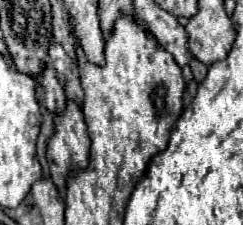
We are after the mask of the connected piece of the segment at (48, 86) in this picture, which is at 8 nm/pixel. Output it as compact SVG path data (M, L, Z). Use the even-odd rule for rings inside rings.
M46 67L40 75L40 87L44 89L44 97L42 97L42 103L46 105L46 109L50 113L56 113L56 115L62 115L64 113L64 107L66 107L66 95L64 95L64 89L62 85L58 83L56 79L56 71L52 67Z

